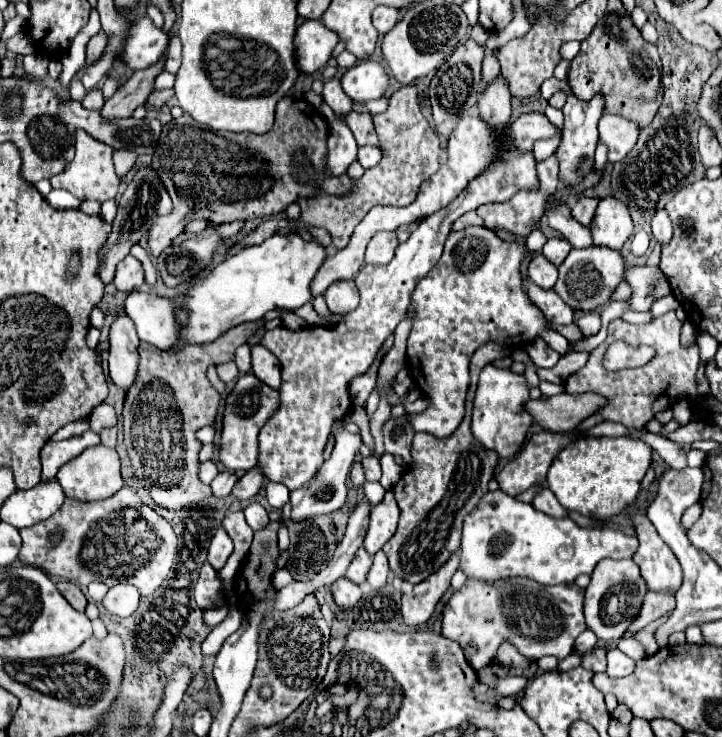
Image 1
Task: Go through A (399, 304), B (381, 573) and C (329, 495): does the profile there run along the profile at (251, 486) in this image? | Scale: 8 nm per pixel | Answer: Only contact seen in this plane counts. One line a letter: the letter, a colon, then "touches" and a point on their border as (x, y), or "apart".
A: touches (260, 471)
B: apart
C: apart

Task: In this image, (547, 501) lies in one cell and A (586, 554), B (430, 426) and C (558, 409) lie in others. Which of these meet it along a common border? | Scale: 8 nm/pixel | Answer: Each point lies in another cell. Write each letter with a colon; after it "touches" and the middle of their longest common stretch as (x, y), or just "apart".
A: touches (546, 513)
B: apart
C: apart

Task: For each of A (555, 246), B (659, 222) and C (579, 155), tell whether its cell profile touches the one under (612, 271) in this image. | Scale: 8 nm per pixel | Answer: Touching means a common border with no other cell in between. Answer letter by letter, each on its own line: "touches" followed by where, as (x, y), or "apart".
A: touches (565, 257)
B: apart
C: apart

